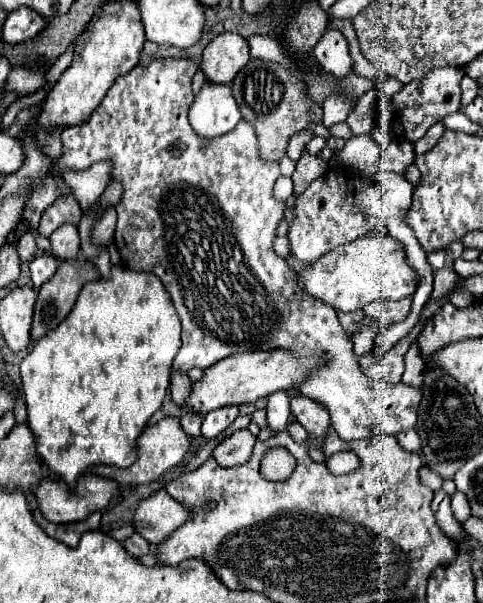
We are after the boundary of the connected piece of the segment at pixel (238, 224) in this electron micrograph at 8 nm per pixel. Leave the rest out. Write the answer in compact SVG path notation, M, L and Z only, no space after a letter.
M155 58L151 60L147 66L137 64L129 74L117 78L113 82L113 86L109 88L109 92L105 94L105 98L101 100L101 104L93 110L93 114L89 116L87 122L79 124L79 126L67 126L63 130L63 158L59 160L59 168L75 168L75 170L85 170L91 164L99 162L99 160L111 160L113 162L113 176L115 180L121 180L125 194L121 198L121 202L115 206L117 211L117 226L114 236L114 244L121 254L121 262L127 268L133 270L143 270L143 272L153 272L161 278L165 290L171 294L173 306L181 318L183 324L183 332L181 332L181 348L173 360L173 370L181 370L187 372L195 366L199 368L209 368L215 362L219 362L221 358L227 358L231 354L237 352L257 352L257 350L269 350L269 348L285 348L289 352L295 352L295 356L311 356L311 352L327 352L327 356L331 356L331 364L327 364L327 368L319 368L319 372L315 372L315 376L311 376L311 380L305 380L303 384L299 384L299 388L293 388L295 396L307 396L319 404L323 404L329 414L331 414L331 424L335 428L335 432L339 434L341 440L361 440L361 438L373 438L377 434L393 434L397 436L403 430L415 428L417 424L417 406L421 402L421 390L419 388L411 388L407 384L387 384L387 382L379 382L373 378L367 378L361 368L359 368L359 360L353 354L353 344L351 338L345 334L343 326L337 320L337 312L327 308L327 304L307 304L307 300L299 300L299 292L295 292L295 270L289 268L289 264L285 262L285 258L277 256L277 252L273 250L273 240L275 240L275 232L279 222L283 220L285 214L285 202L279 202L273 196L273 186L275 180L281 176L279 170L279 162L267 162L259 156L259 144L257 144L257 134L255 128L251 124L247 124L245 120L241 120L231 132L223 134L219 140L199 140L199 136L195 136L195 130L191 128L189 120L187 120L187 112L193 100L191 94L191 76L195 74L197 64L191 58Z

